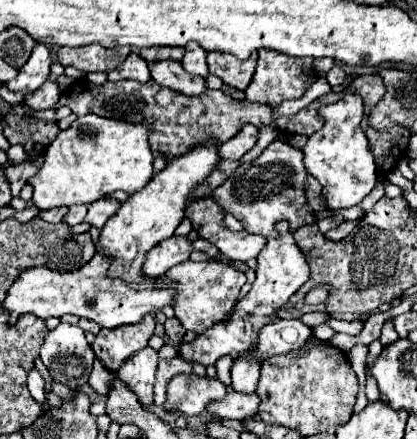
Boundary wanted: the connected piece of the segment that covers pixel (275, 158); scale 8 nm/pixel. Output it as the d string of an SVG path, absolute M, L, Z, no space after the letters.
M271 142L259 158L249 164L241 164L221 186L217 186L213 190L213 198L219 206L223 206L225 212L233 214L249 234L275 238L275 224L279 220L289 220L293 232L315 222L315 216L303 194L305 180L307 170L303 166L303 152L287 142Z

